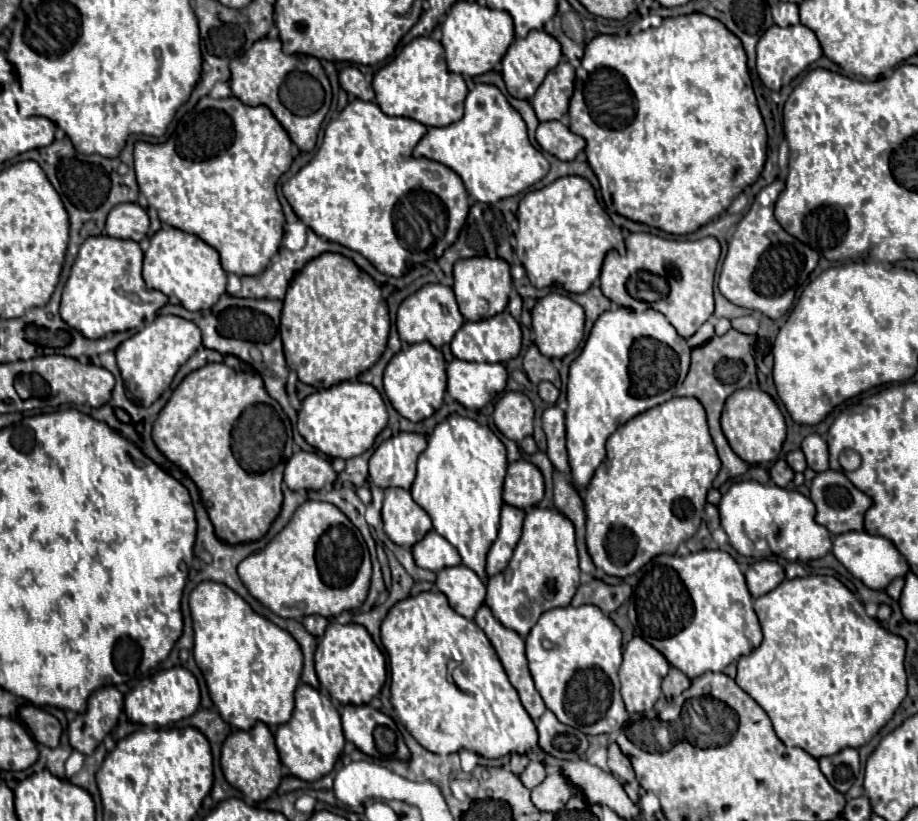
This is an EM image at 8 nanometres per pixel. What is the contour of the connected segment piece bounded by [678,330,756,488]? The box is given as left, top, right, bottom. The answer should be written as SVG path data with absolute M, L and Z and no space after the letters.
M728 330L724 336L714 336L710 342L706 342L704 346L698 346L692 350L692 364L690 364L690 372L684 380L684 384L678 388L678 396L692 396L696 400L700 400L700 404L706 410L708 416L708 426L710 426L710 434L714 440L714 446L718 450L718 458L722 462L720 474L714 480L714 488L720 488L728 478L738 478L748 470L748 464L742 462L732 448L728 446L722 430L720 430L720 414L724 408L724 402L730 394L734 394L740 388L746 388L752 380L752 376L756 374L756 362L752 358L752 346L750 346L752 338L746 334L740 334L736 330Z

